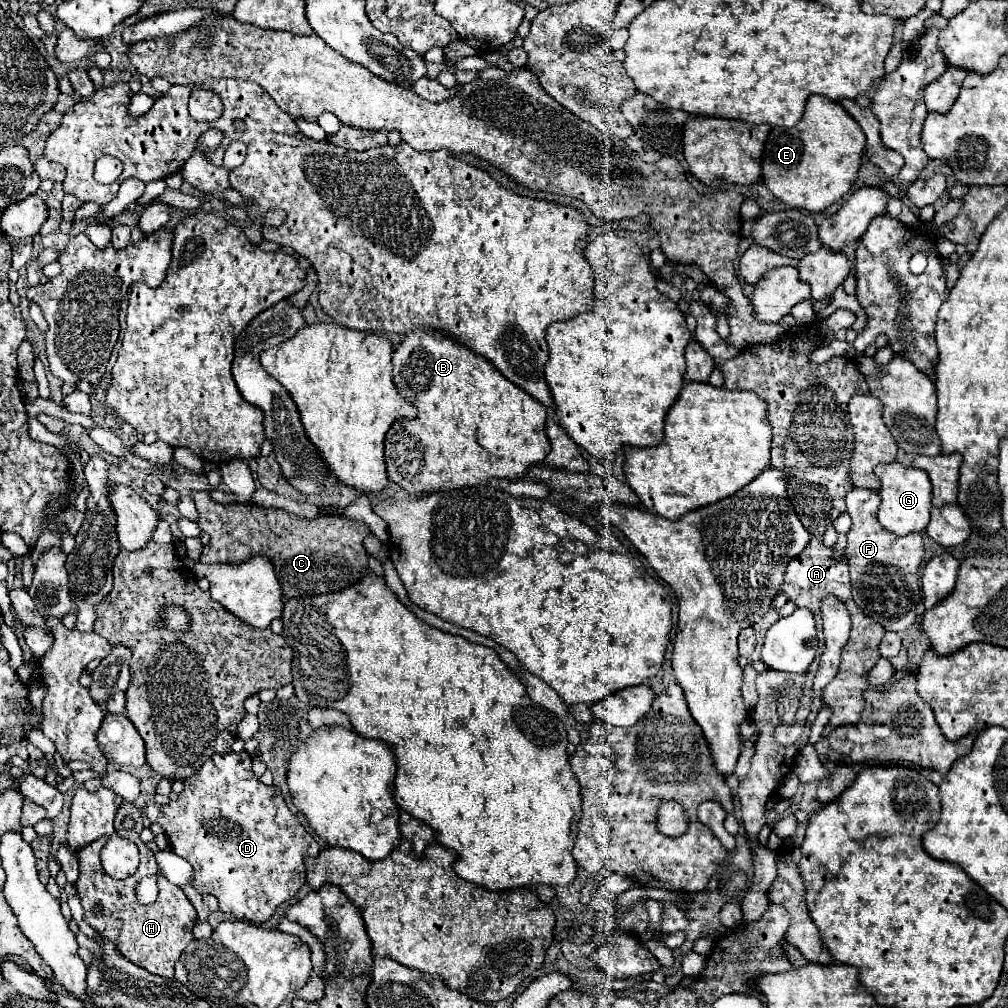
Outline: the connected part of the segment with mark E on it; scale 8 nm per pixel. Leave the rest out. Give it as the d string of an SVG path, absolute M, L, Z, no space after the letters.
M811 95L795 127L773 127L763 149L761 177L767 189L791 207L823 211L839 201L855 183L865 149L865 133L857 121L823 95Z

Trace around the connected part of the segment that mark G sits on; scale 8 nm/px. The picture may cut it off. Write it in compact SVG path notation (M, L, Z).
M891 461L891 463L879 463L875 467L875 475L881 479L879 523L895 535L925 531L931 511L931 481L927 479L927 473L923 469L905 467L899 461Z

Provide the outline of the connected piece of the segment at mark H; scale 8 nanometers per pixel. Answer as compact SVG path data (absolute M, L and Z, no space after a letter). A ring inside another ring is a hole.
M123 801L117 815L115 815L115 829L119 829L119 835L127 837L129 841L133 841L137 847L139 847L139 853L141 853L141 863L137 867L137 871L119 881L119 879L113 879L111 875L107 875L101 867L101 861L99 861L99 851L103 849L103 845L109 841L109 837L99 837L95 839L93 843L81 847L77 851L77 859L79 859L79 879L77 879L77 895L81 899L81 905L85 909L85 921L97 929L103 937L111 939L123 957L127 957L129 961L133 961L135 965L141 965L145 967L149 973L155 973L155 975L161 975L161 977L173 977L173 965L175 961L181 957L183 949L193 941L193 935L189 931L189 927L195 923L197 919L197 911L195 907L191 905L191 901L187 899L187 895L167 883L167 879L163 875L157 877L157 885L159 885L159 897L155 903L149 903L149 905L143 905L139 903L137 895L135 895L135 887L139 885L139 881L147 875L157 875L159 873L159 865L155 861L155 853L139 839L139 831L123 831L121 827L121 821L125 815L133 815L135 819L135 829L143 829L143 813L139 807L135 807L133 803L129 801ZM95 905L103 905L103 915L95 915L93 907Z

